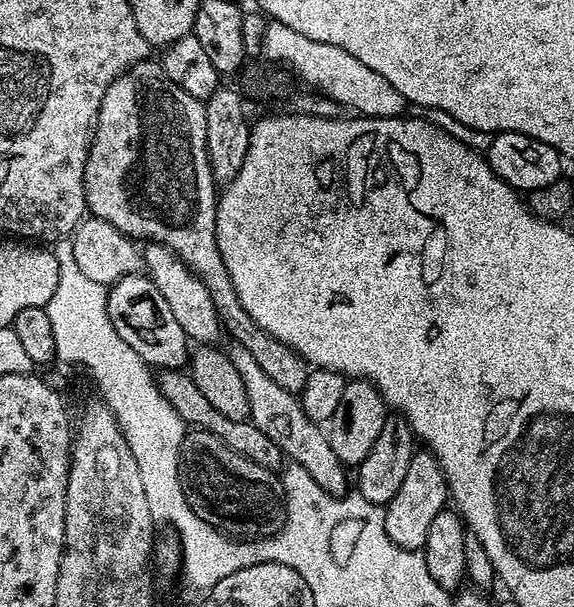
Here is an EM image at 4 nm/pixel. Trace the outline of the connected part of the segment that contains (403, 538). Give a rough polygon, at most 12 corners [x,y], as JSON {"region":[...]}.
{"region":[[429,450],[415,451],[384,530],[396,546],[425,549],[448,504],[446,475]]}

